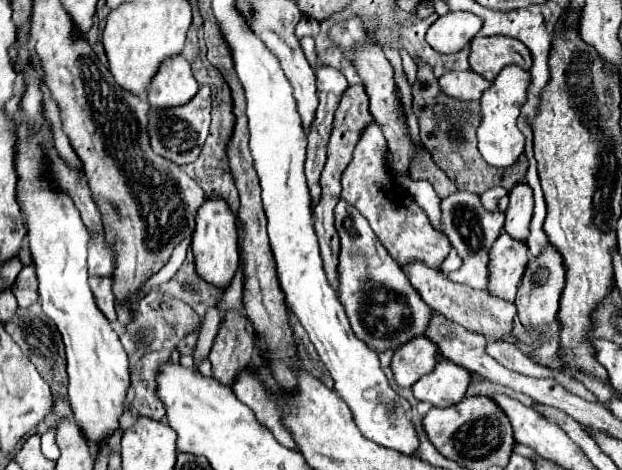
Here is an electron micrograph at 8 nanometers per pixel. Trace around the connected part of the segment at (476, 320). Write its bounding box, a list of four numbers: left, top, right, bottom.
[403,262,515,338]

